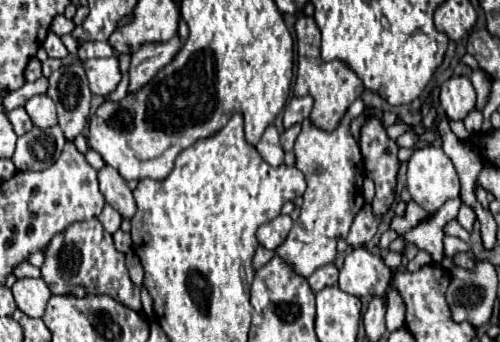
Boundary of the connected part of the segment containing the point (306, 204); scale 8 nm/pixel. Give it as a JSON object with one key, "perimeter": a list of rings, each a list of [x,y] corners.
{"perimeter":[[[357,99],[345,113],[345,119],[333,133],[325,133],[311,125],[307,119],[301,123],[301,133],[295,139],[295,159],[297,169],[303,171],[307,181],[307,191],[303,193],[301,215],[295,221],[287,239],[275,249],[297,275],[309,277],[317,267],[335,261],[335,245],[349,233],[353,217],[363,209],[365,199],[361,188],[365,178],[363,159],[355,137],[349,133],[349,121],[361,115],[365,109],[363,99]]]}

